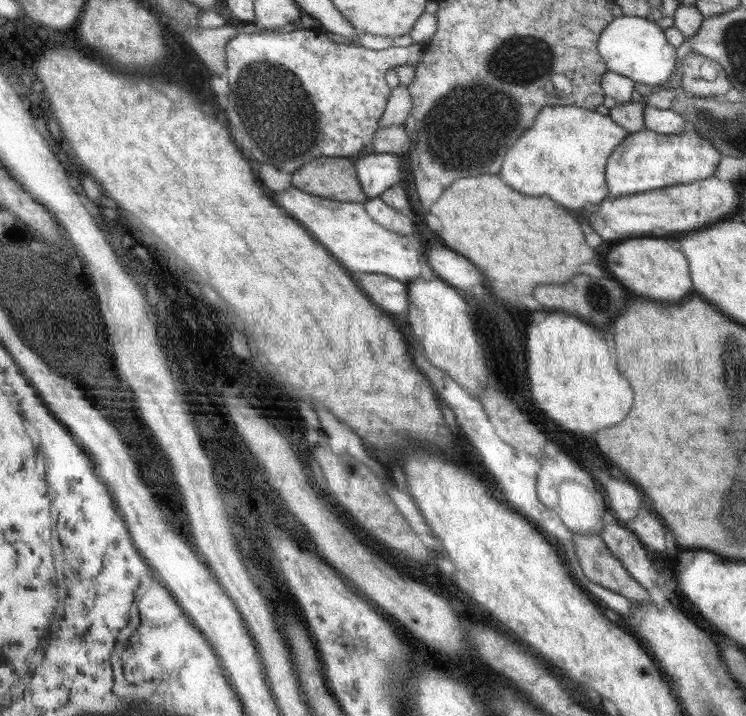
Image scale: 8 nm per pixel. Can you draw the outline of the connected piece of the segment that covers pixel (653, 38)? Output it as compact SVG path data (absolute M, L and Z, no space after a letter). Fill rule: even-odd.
M626 15L615 18L601 32L597 49L610 71L648 86L662 85L668 81L676 66L676 48L666 40L662 27L650 18Z

